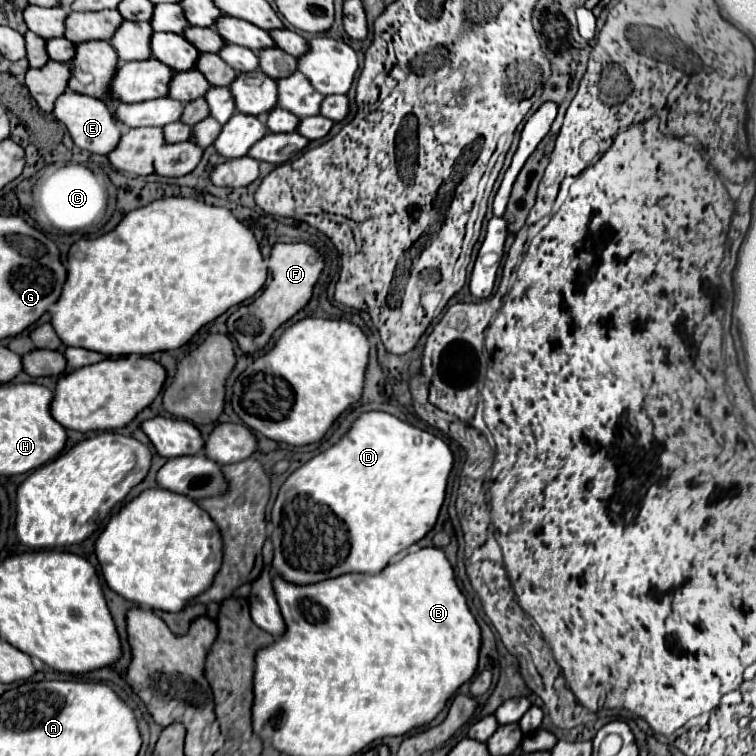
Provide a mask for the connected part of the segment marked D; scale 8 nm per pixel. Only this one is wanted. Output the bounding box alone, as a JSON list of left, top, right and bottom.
[268,412,456,586]

